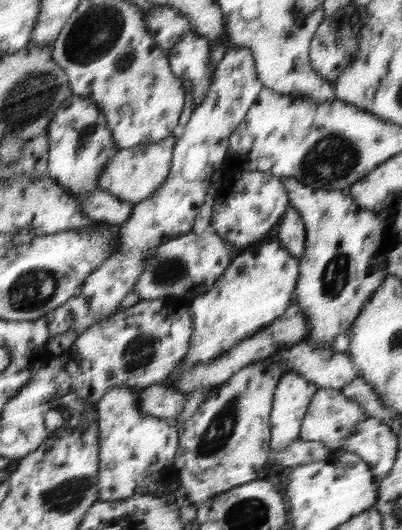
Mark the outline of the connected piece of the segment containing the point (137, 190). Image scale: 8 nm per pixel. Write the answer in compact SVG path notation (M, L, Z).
M170 135L166 139L154 143L145 143L143 146L130 147L118 151L110 159L111 163L101 176L98 186L104 191L110 192L114 197L133 204L146 199L168 177L176 140L174 135Z

